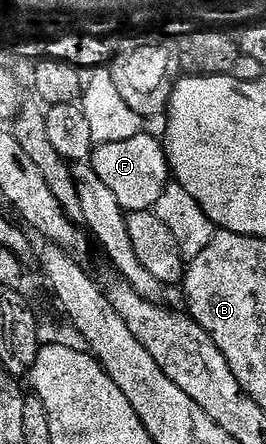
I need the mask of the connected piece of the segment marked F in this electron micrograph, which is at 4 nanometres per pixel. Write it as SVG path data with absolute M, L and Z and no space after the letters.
M142 132L130 140L97 145L90 155L90 165L98 176L102 176L106 188L114 192L114 197L125 212L152 210L170 181L164 143L159 137L151 138L148 132Z

